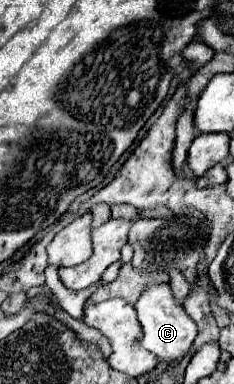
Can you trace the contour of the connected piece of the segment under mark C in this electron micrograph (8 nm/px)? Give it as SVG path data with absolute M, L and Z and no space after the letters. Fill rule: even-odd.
M156 284L152 288L146 288L146 292L142 292L142 296L136 302L136 312L138 312L138 320L142 324L142 330L144 330L142 346L148 352L156 354L158 360L176 362L188 352L188 348L192 346L192 342L196 338L196 324L186 314L182 304L174 298L168 284Z

